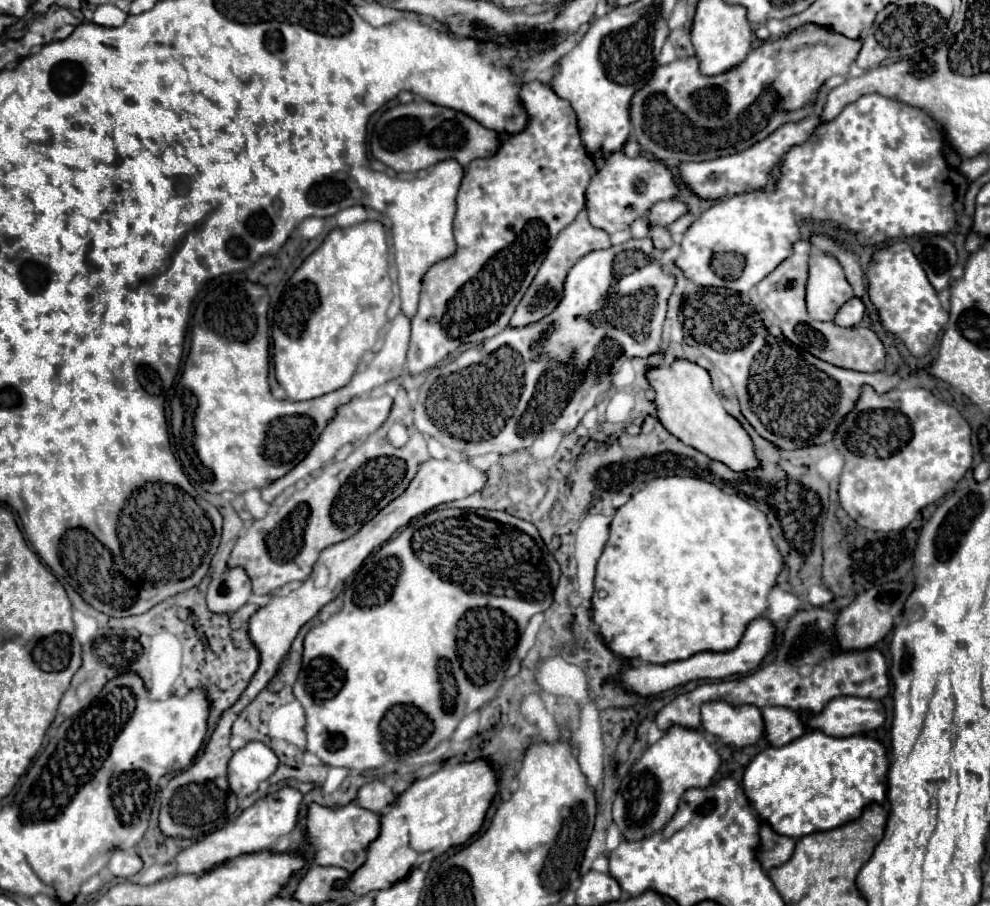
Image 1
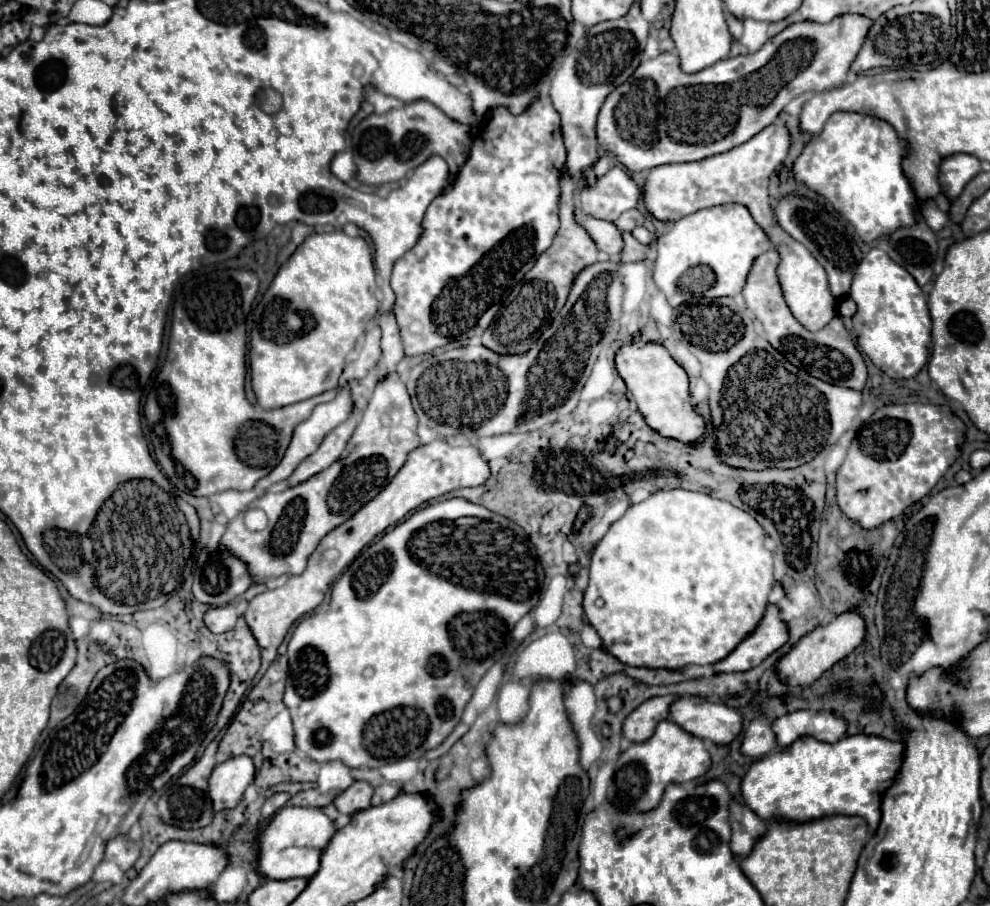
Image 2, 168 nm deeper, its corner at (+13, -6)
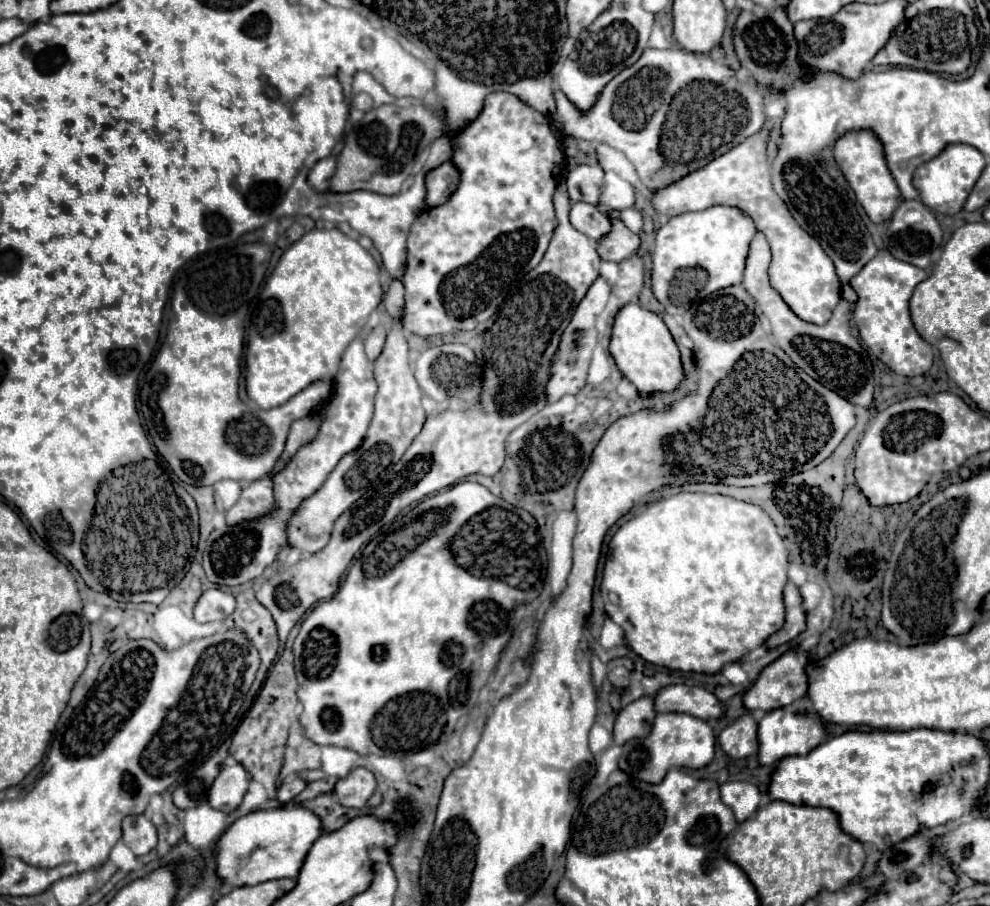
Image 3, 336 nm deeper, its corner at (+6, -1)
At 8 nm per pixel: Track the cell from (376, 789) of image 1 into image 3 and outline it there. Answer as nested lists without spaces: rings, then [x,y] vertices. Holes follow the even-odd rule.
[[[363,767],[353,769],[345,779],[335,785],[335,795],[343,807],[363,809],[377,789],[375,775]]]

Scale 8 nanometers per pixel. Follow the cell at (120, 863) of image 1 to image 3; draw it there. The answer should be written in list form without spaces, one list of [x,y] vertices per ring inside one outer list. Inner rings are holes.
[[[131,815],[123,819],[123,843],[135,855],[147,855],[157,845],[155,825],[145,815]]]

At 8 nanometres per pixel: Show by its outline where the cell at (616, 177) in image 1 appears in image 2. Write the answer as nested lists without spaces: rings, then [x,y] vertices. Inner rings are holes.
[[[620,166],[608,170],[594,188],[580,190],[580,206],[586,214],[602,220],[616,220],[622,212],[634,208],[640,200],[640,188]]]

